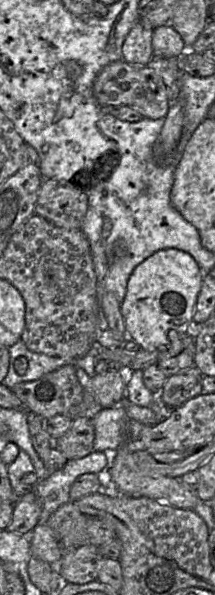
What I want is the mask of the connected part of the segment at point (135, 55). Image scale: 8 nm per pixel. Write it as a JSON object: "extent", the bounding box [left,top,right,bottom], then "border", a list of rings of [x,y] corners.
{"extent":[122,22,154,65],"border":[[[137,22],[122,45],[123,60],[132,65],[147,65],[154,55],[152,39],[153,29]]]}

